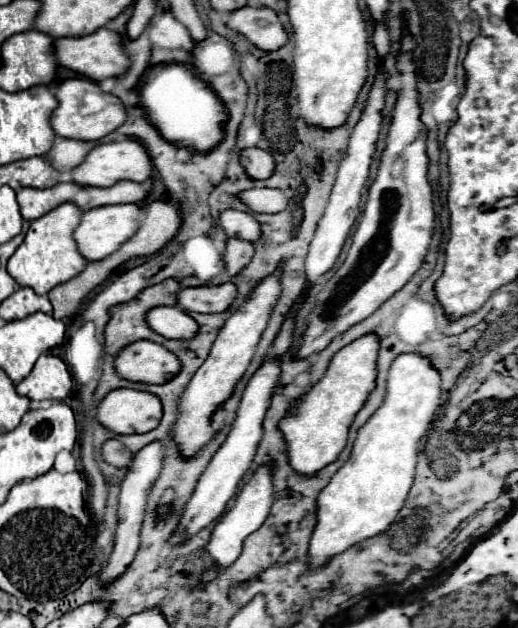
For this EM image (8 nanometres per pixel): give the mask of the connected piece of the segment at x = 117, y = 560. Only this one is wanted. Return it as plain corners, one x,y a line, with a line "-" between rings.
151,441
147,443
143,449
139,449
133,455
131,465
127,467
127,475
121,481
121,491
119,491
119,523
117,523
117,539
115,539
115,549
109,557
109,563
101,569
101,581
109,583
115,581
125,569
127,565
133,561
137,547
139,547
139,531
141,531
141,523
143,523
143,515
145,515
145,507
147,507
147,497
149,491
155,483
155,479
161,473
161,465
163,465
163,441

